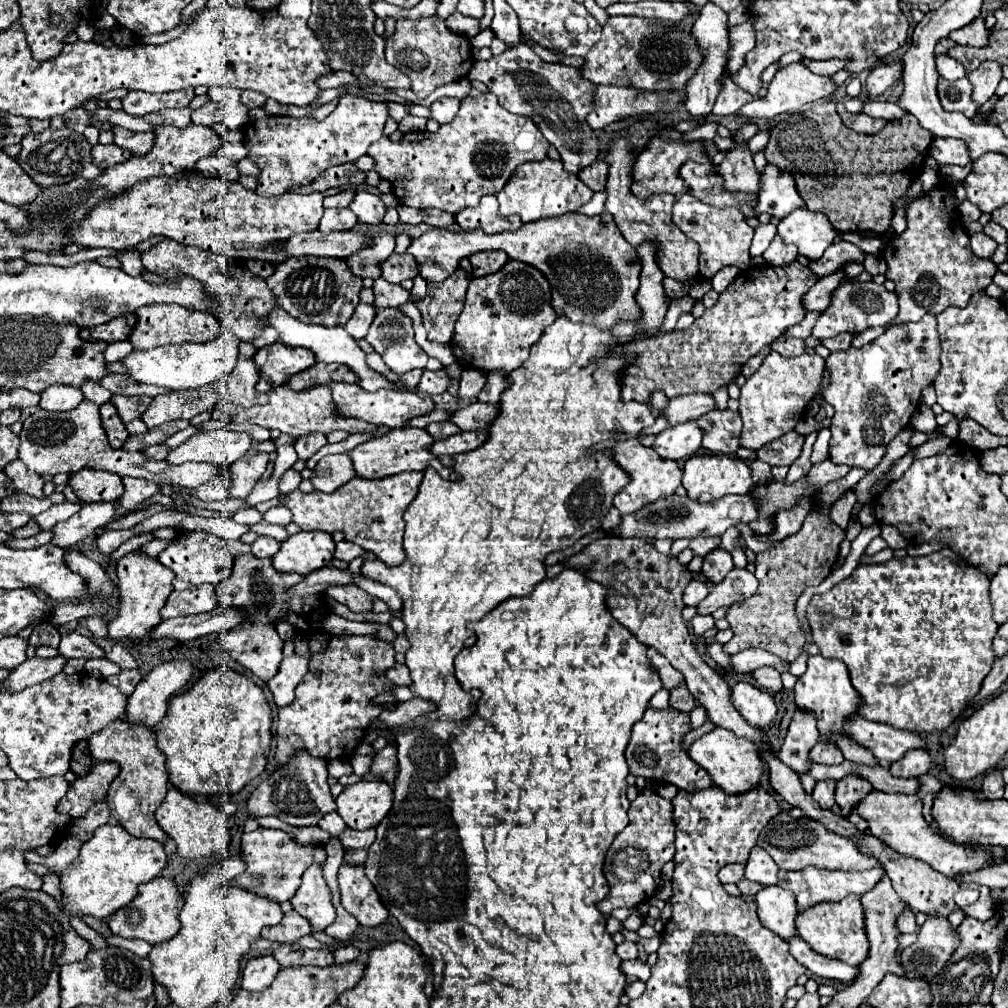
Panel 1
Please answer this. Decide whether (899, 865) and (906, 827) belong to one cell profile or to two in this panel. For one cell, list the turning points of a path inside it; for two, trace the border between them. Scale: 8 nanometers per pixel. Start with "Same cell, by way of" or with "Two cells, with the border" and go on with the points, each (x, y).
Two cells, with the border (870, 835), (882, 840), (882, 843), (896, 850), (899, 854), (925, 861), (937, 872), (951, 877)

